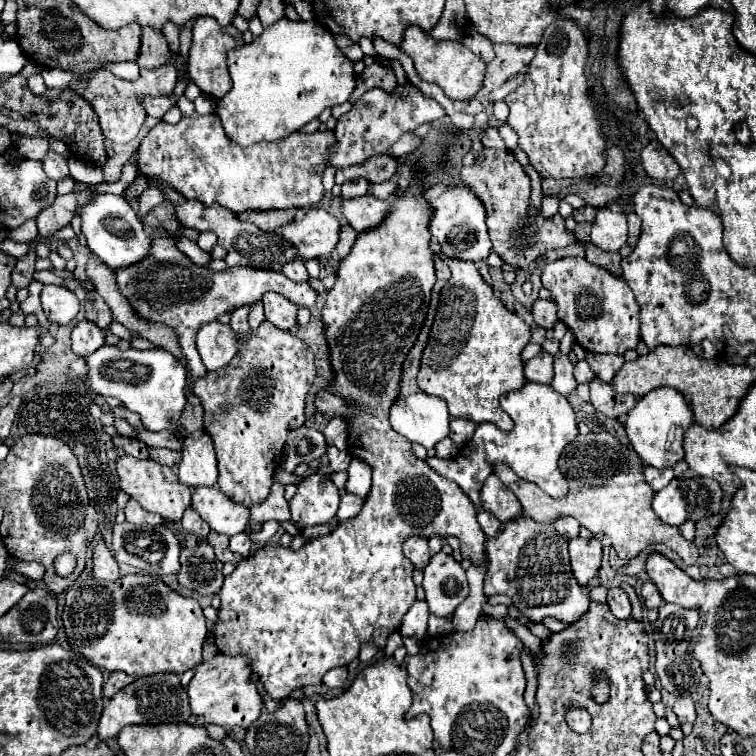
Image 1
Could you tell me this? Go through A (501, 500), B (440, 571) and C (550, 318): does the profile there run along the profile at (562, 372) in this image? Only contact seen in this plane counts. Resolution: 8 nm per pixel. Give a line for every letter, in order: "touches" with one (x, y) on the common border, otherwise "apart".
A: apart
B: apart
C: apart

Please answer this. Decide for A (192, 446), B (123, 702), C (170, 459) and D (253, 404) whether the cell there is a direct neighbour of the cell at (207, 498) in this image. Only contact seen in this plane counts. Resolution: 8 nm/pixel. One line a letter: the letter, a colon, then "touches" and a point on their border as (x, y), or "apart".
A: touches (205, 485)
B: apart
C: apart
D: touches (230, 497)

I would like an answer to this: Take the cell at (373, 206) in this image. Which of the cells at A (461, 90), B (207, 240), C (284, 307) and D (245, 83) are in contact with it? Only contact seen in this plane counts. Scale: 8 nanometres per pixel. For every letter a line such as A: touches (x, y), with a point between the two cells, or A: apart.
A: apart
B: apart
C: apart
D: apart

